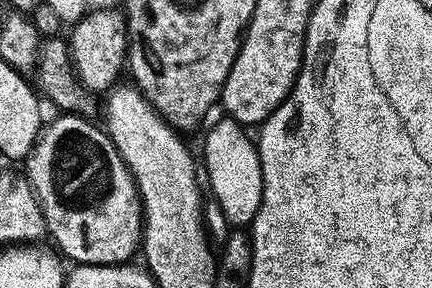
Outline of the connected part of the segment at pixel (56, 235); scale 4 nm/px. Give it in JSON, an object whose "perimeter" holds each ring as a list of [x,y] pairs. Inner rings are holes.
{"perimeter":[[[61,113],[58,117],[41,129],[26,162],[29,170],[26,177],[40,205],[47,237],[56,241],[55,249],[65,259],[73,258],[73,263],[82,266],[119,266],[127,263],[131,259],[128,257],[141,249],[144,233],[140,194],[136,191],[136,182],[128,165],[95,121],[72,113]],[[72,154],[84,154],[85,160],[92,162],[96,183],[85,202],[80,202],[78,187],[64,186],[64,177],[72,166]]]}

